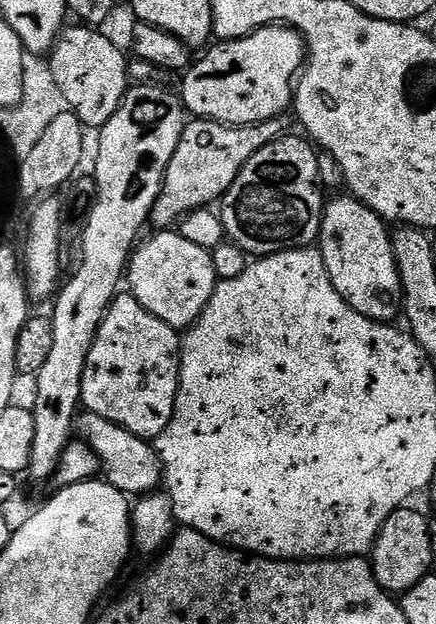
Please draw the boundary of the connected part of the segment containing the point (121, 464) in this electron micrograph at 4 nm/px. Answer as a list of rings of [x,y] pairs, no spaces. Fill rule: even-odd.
[[[89,411],[81,414],[80,433],[86,444],[90,445],[92,451],[98,456],[98,464],[104,474],[104,480],[121,493],[138,499],[143,495],[153,494],[157,490],[154,488],[157,485],[159,488],[163,484],[162,460],[147,438],[132,435],[132,431]]]

